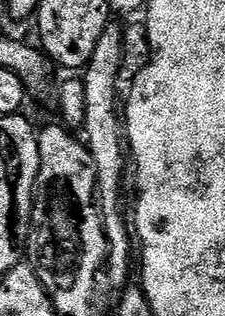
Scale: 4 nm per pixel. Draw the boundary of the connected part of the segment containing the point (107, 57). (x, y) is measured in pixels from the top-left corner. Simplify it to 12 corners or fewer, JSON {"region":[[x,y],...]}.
{"region":[[100,33],[81,76],[84,142],[106,226],[108,275],[127,286],[132,231],[118,99],[122,34]]}

